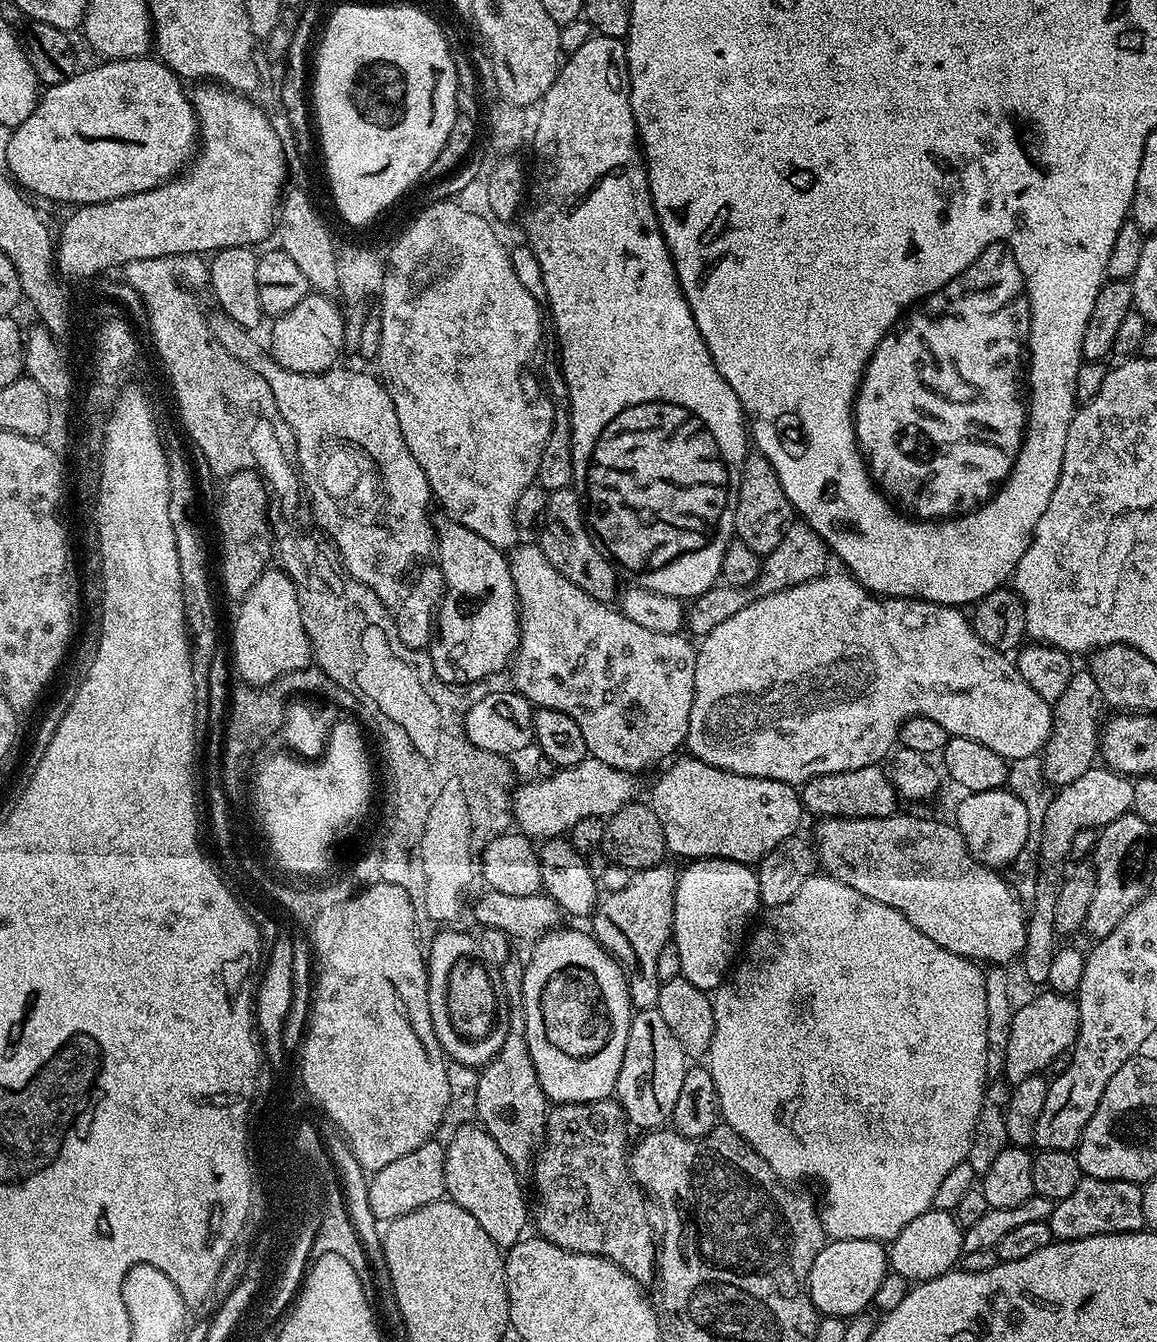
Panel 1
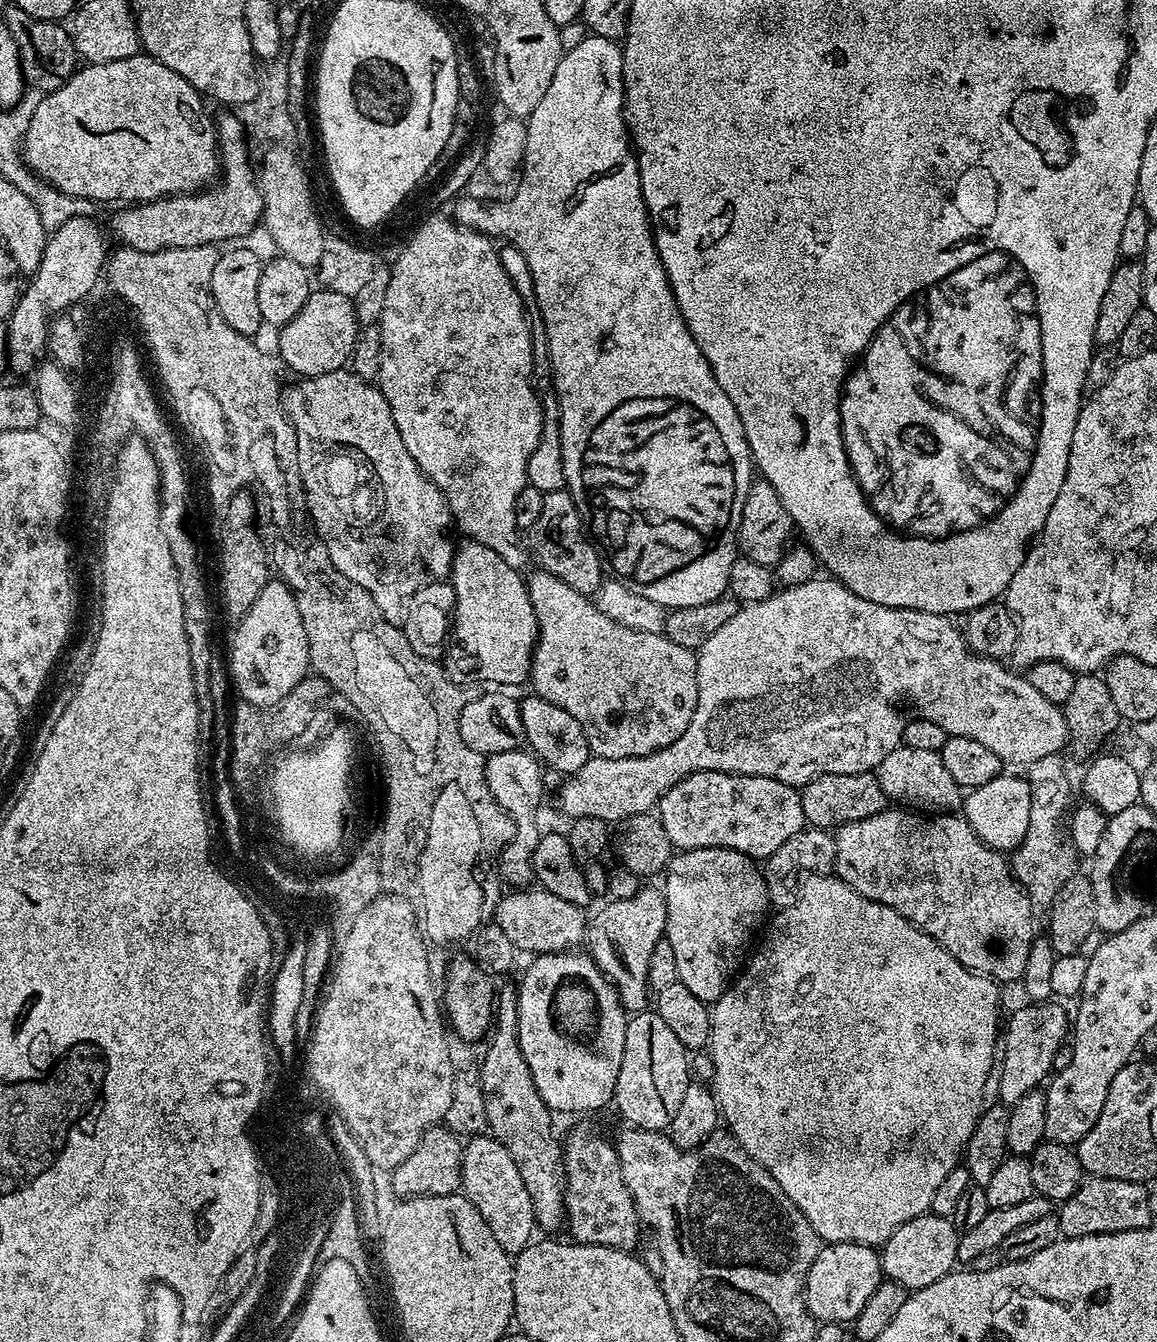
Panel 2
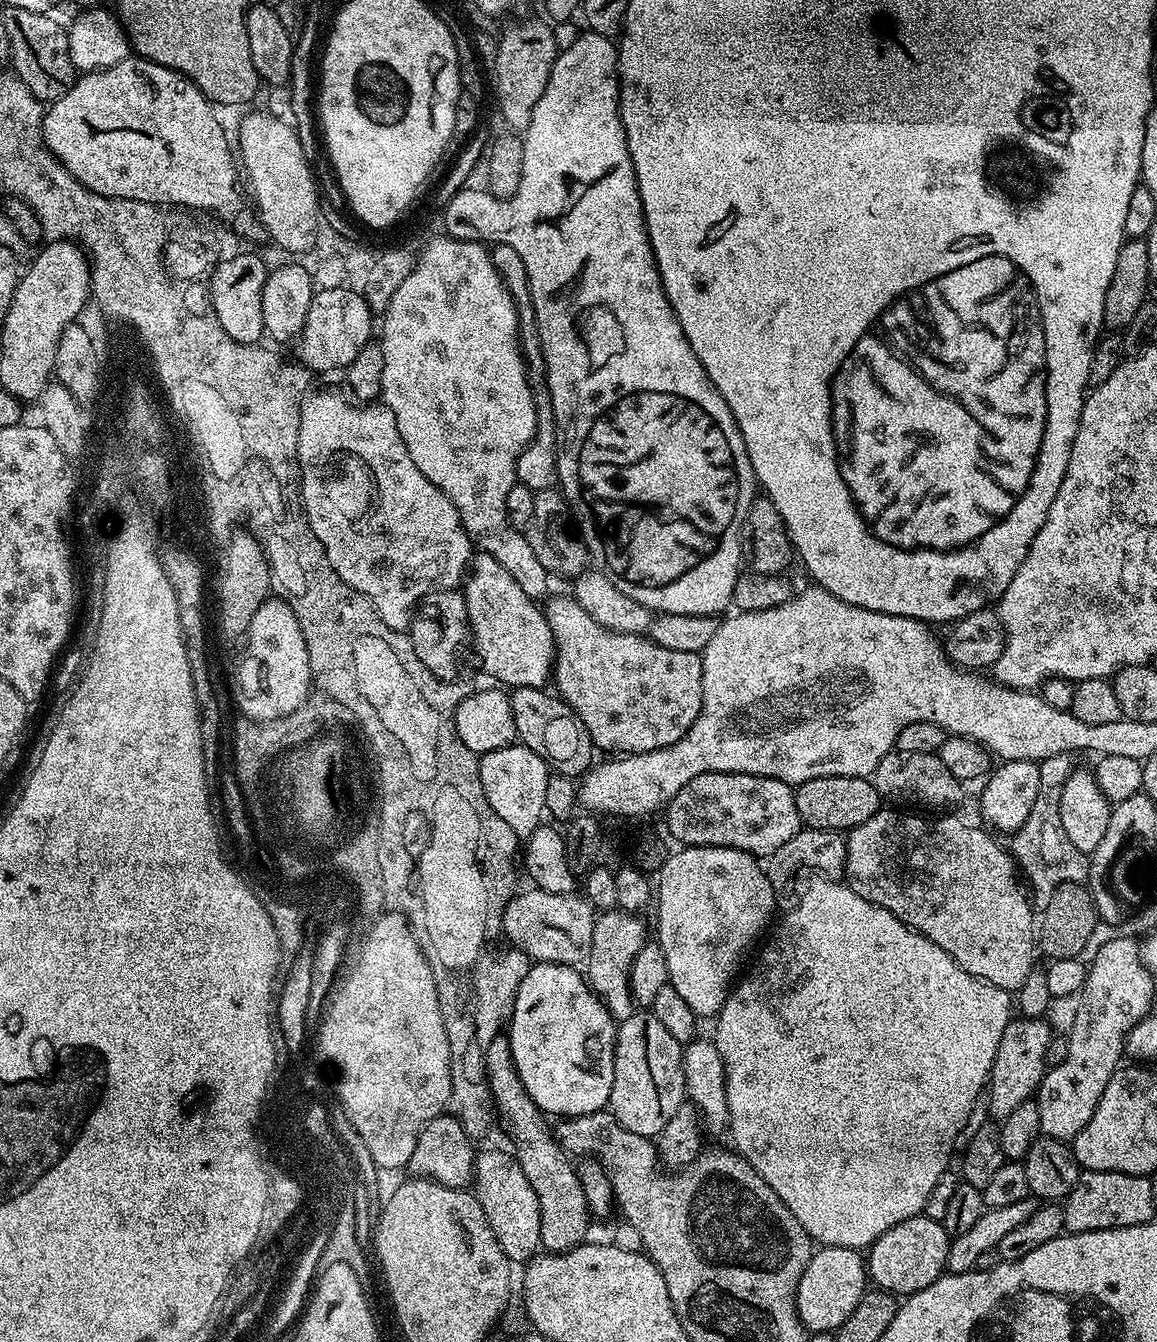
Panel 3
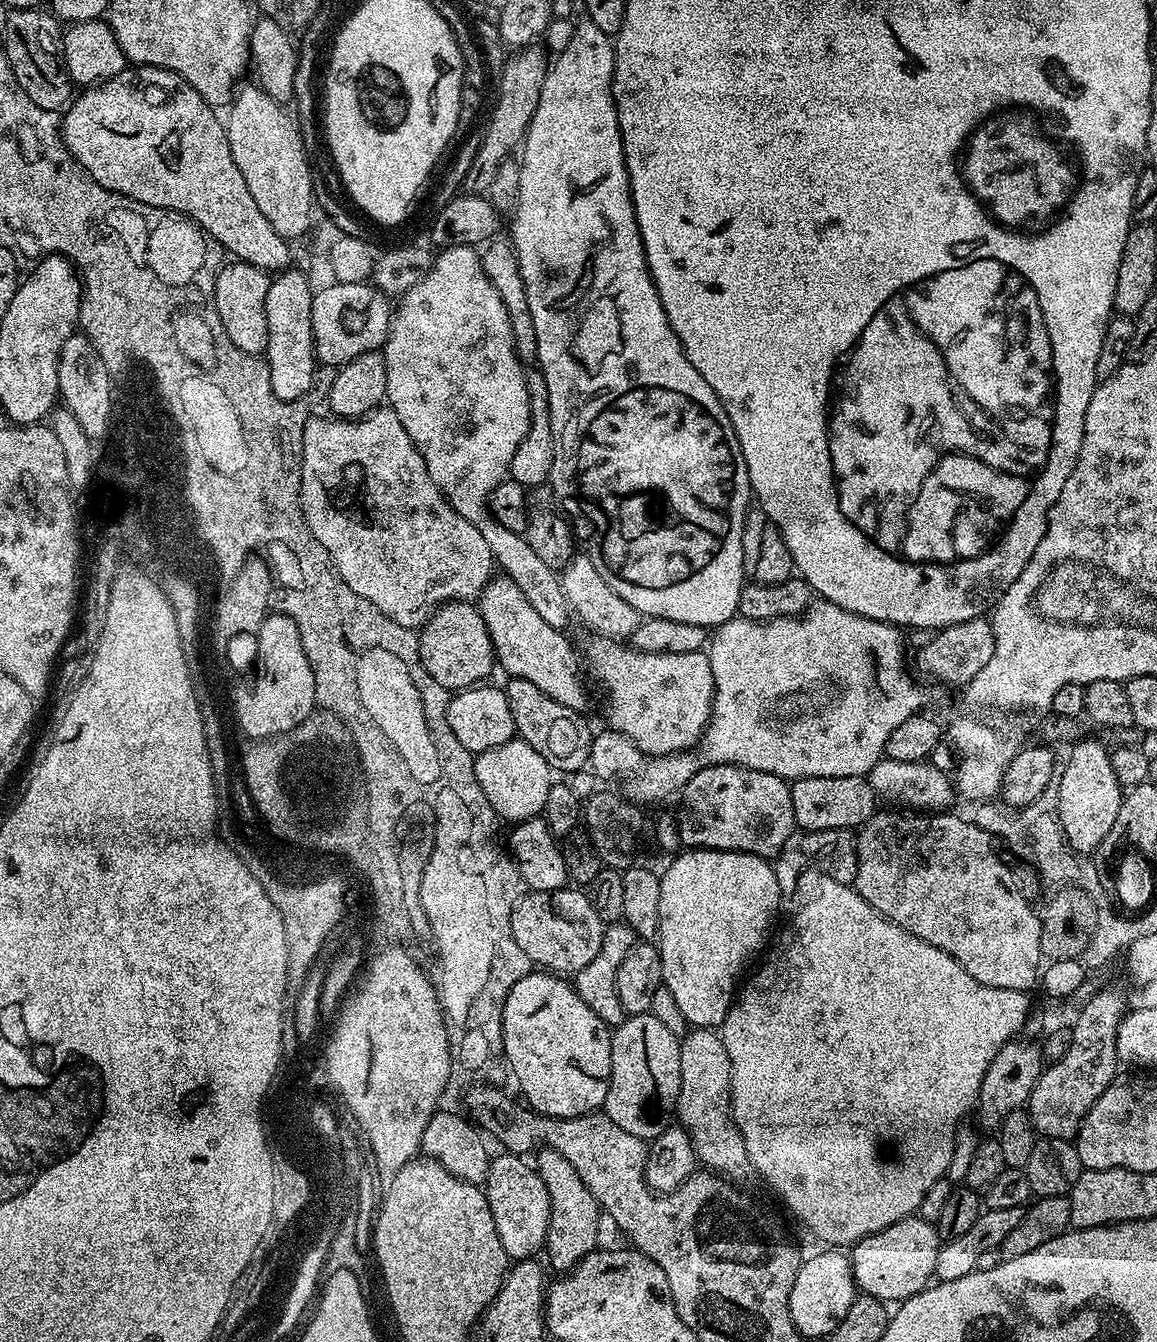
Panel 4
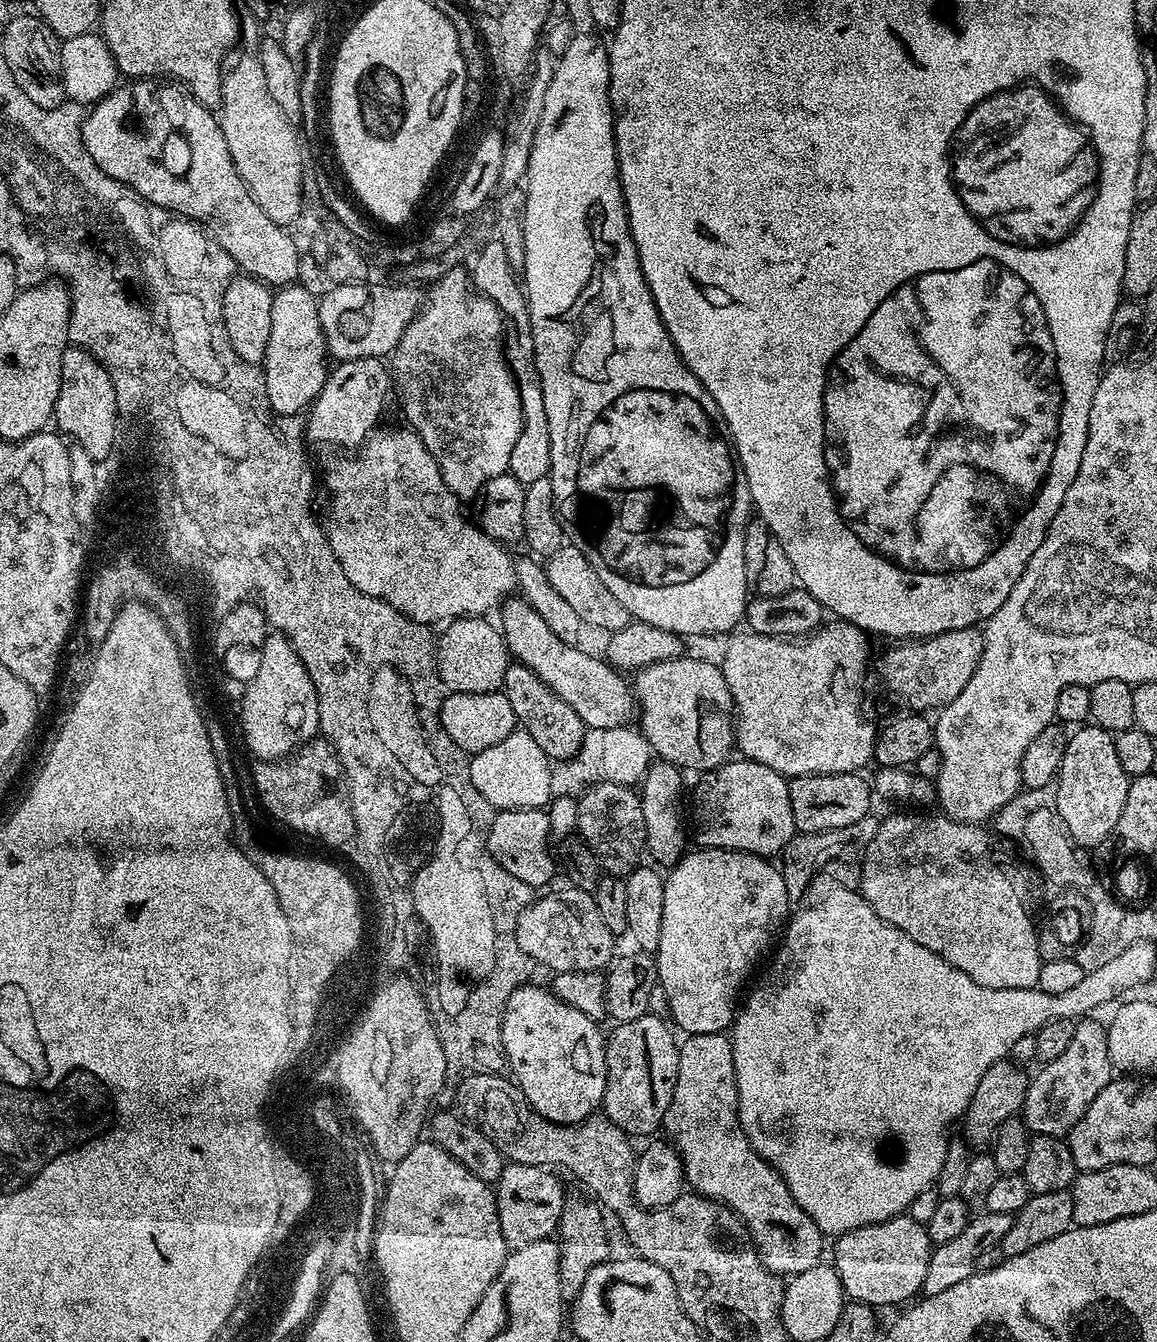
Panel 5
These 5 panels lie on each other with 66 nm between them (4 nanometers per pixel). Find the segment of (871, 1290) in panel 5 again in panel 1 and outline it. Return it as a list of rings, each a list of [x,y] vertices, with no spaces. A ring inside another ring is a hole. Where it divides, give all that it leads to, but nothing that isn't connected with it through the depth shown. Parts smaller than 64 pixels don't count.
[[[929,1210],[918,1214],[890,1242],[887,1249],[891,1271],[897,1272],[909,1282],[923,1282],[945,1276],[959,1265],[964,1252],[964,1233],[951,1212]]]

